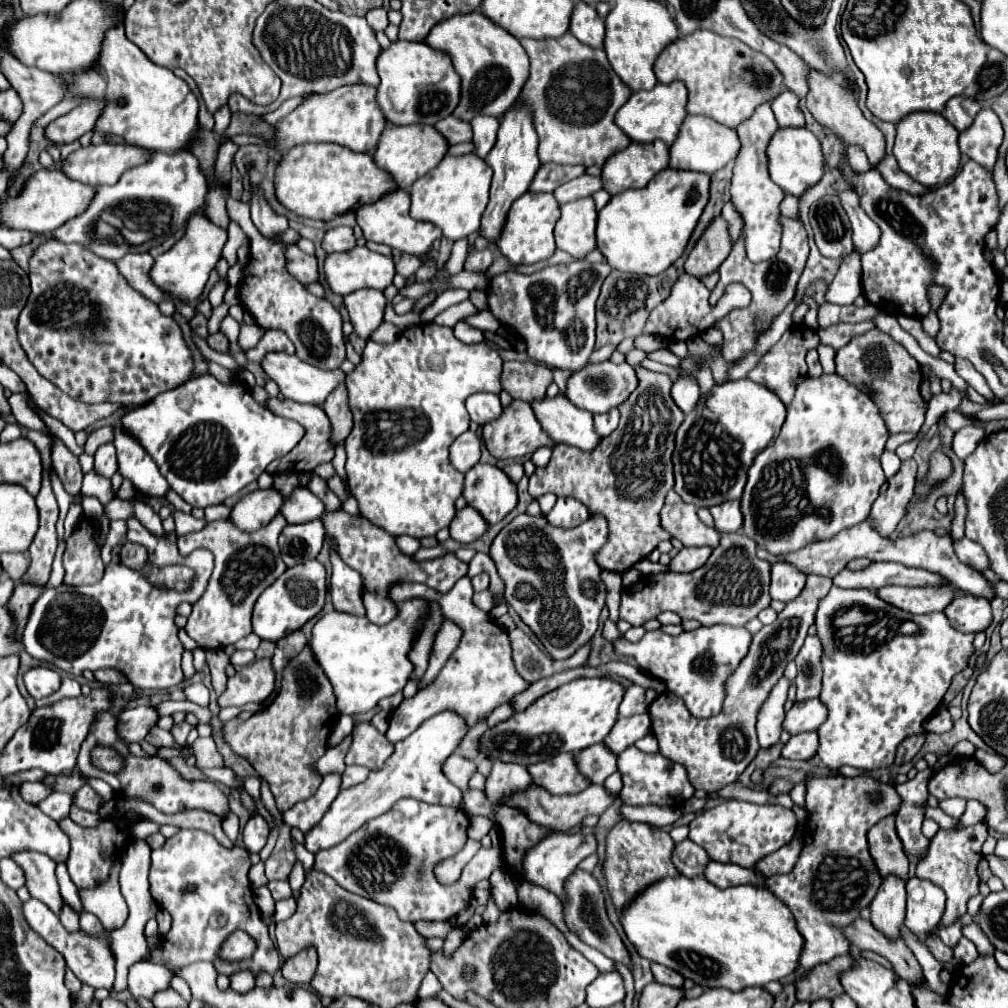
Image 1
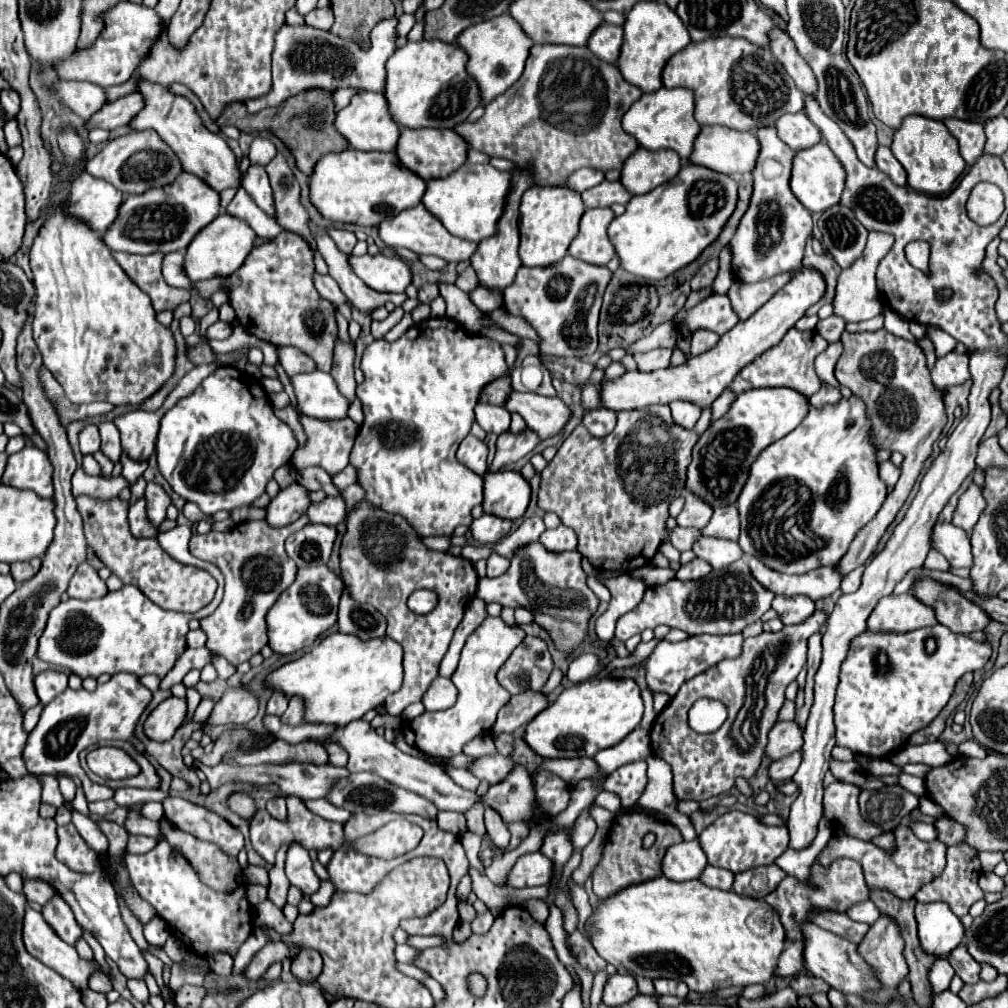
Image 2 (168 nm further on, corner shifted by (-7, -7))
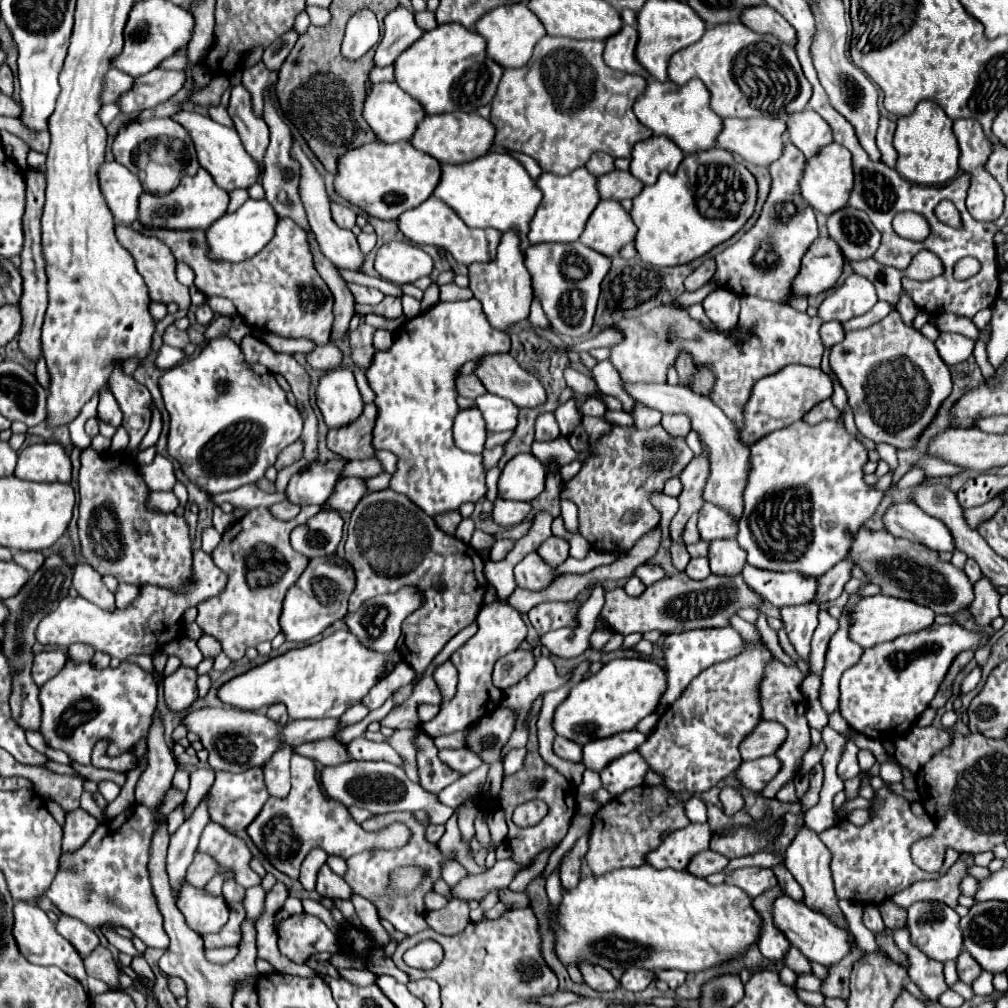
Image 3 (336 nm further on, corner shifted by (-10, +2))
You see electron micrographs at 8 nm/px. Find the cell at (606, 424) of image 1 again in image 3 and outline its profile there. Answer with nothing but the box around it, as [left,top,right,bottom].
[581,398,607,416]

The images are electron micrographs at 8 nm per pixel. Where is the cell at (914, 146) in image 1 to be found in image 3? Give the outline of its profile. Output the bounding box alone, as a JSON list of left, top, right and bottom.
[893,100,959,186]

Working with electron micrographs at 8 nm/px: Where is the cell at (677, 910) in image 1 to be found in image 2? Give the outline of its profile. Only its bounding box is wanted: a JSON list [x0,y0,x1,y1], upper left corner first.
[588,875,784,993]

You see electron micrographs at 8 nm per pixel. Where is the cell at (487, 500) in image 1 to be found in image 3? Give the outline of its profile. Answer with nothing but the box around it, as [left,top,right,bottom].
[499,454,547,500]

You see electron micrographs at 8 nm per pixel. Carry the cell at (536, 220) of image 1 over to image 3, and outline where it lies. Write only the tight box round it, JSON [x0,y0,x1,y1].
[529,166,601,244]

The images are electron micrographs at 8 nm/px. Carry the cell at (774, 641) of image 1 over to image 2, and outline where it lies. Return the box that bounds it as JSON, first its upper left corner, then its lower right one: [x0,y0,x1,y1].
[650,609,826,801]

